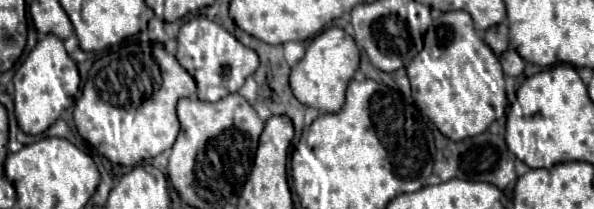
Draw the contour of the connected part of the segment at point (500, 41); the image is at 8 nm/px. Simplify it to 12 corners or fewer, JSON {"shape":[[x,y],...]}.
{"shape":[[508,22],[484,32],[484,42],[500,56],[508,48]]}

